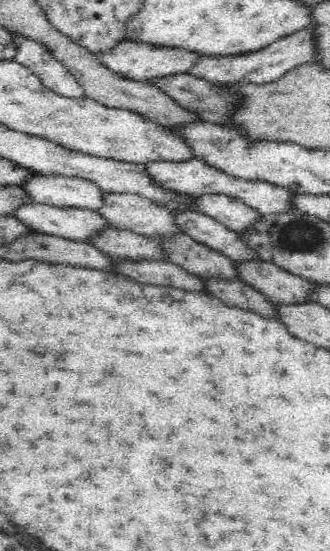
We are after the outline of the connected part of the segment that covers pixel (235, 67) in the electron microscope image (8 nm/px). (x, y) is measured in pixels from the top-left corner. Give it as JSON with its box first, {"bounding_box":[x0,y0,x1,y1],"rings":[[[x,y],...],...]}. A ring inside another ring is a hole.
{"bounding_box":[187,27,314,87],"rings":[[[306,27],[306,29],[295,32],[292,36],[288,35],[258,51],[250,51],[244,55],[234,55],[233,57],[207,57],[204,55],[194,62],[187,74],[220,87],[234,87],[236,83],[241,83],[241,85],[276,83],[278,79],[282,78],[282,75],[286,75],[302,63],[314,60],[313,39],[314,30],[312,27]]]}

